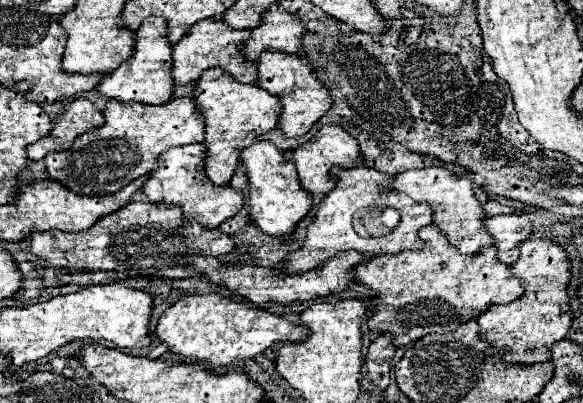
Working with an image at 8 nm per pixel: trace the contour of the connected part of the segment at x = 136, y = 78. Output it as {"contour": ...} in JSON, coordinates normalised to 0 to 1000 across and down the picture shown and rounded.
{"contour":[[[261,42],[250,47],[240,72],[233,77],[233,107],[230,107],[230,132],[220,151],[213,151],[202,171],[192,181],[182,181],[175,201],[165,211],[165,226],[175,231],[185,246],[199,246],[209,256],[254,256],[254,261],[278,261],[281,251],[292,251],[295,241],[295,112],[285,97],[285,52]]]}

